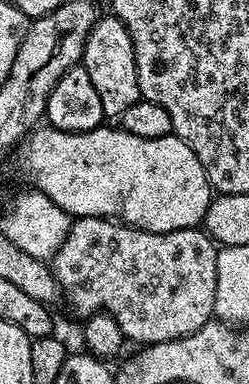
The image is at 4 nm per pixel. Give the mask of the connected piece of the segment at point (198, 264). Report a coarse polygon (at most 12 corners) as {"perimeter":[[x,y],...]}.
{"perimeter":[[83,215],[52,270],[137,345],[215,318],[205,230]]}

